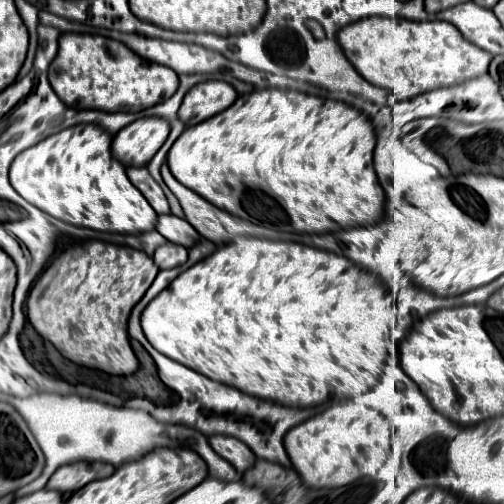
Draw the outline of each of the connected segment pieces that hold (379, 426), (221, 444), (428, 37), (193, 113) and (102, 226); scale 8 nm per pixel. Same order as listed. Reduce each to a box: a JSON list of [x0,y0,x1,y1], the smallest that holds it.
[[284,401,390,487],[208,435,256,475],[338,17,492,101],[178,81,238,127],[10,125,156,235]]

